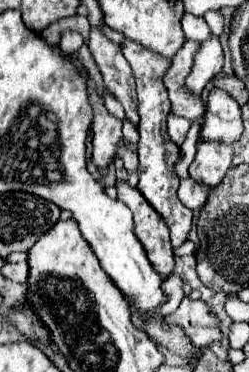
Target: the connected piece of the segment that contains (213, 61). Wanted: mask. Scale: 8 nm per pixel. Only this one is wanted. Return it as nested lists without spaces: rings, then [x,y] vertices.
[[[212,34],[212,37],[208,41],[202,43],[200,51],[196,53],[196,59],[194,59],[194,67],[192,67],[192,73],[188,75],[186,79],[186,87],[200,95],[202,89],[206,87],[206,83],[222,71],[222,65],[224,65],[224,57],[222,57],[222,46],[220,44],[219,37]]]

